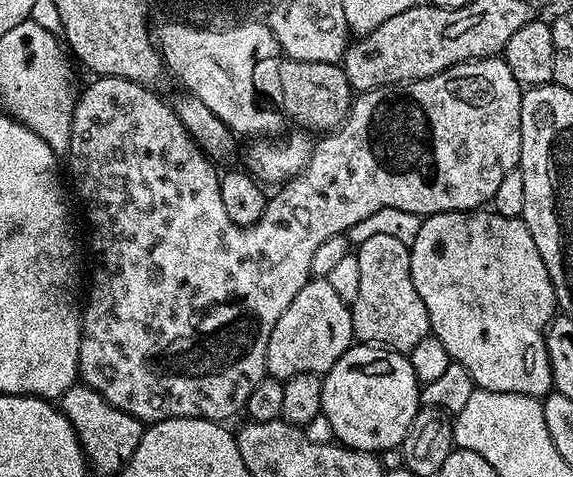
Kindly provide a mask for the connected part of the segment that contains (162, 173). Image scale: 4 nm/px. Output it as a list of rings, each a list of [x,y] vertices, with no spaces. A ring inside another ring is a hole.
[[[486,56],[482,60],[469,60],[463,64],[452,66],[448,70],[444,70],[440,74],[432,74],[432,78],[420,78],[413,80],[407,84],[389,84],[383,88],[373,88],[370,92],[363,92],[353,97],[353,104],[350,107],[350,112],[347,118],[343,121],[340,128],[331,131],[329,134],[323,135],[322,140],[313,145],[310,161],[306,167],[296,176],[290,177],[277,189],[275,196],[271,195],[266,202],[266,209],[263,216],[259,218],[254,225],[248,225],[246,228],[241,228],[232,223],[228,218],[228,214],[224,214],[224,201],[220,199],[220,176],[216,171],[215,165],[200,151],[194,139],[186,132],[186,127],[180,122],[180,118],[174,112],[173,107],[169,103],[165,104],[156,93],[145,84],[138,84],[135,80],[125,80],[119,76],[100,76],[91,79],[91,84],[86,89],[77,93],[74,101],[74,115],[70,117],[72,122],[72,130],[70,131],[70,151],[64,160],[64,168],[70,171],[70,180],[74,183],[74,192],[78,195],[78,200],[82,203],[82,212],[86,215],[86,224],[90,227],[90,252],[94,255],[94,269],[90,272],[90,289],[85,289],[84,292],[84,307],[80,312],[82,322],[82,337],[80,338],[80,354],[78,355],[78,374],[81,383],[86,384],[92,390],[96,390],[96,394],[103,396],[106,401],[112,406],[116,406],[120,410],[124,410],[124,414],[132,414],[137,420],[143,422],[157,422],[159,420],[170,420],[174,416],[180,418],[196,418],[197,420],[216,420],[219,422],[229,421],[229,416],[234,416],[237,412],[241,413],[246,407],[248,398],[252,394],[252,390],[256,390],[256,386],[262,379],[268,375],[266,371],[266,351],[268,350],[268,338],[272,338],[272,330],[276,327],[276,322],[280,322],[280,314],[284,314],[284,310],[288,310],[288,302],[292,302],[292,298],[296,298],[296,294],[300,294],[300,290],[312,278],[310,267],[312,266],[312,254],[316,254],[316,249],[325,242],[327,238],[340,236],[349,233],[349,228],[354,228],[357,224],[365,222],[369,216],[374,216],[377,212],[382,212],[385,208],[395,208],[398,212],[407,212],[410,216],[418,216],[417,218],[425,218],[432,214],[440,214],[441,212],[473,212],[481,209],[483,206],[489,205],[493,201],[496,189],[500,187],[501,180],[504,179],[504,174],[515,171],[520,162],[520,106],[522,105],[523,85],[516,82],[516,78],[512,78],[512,70],[508,70],[506,61],[498,56]]]

